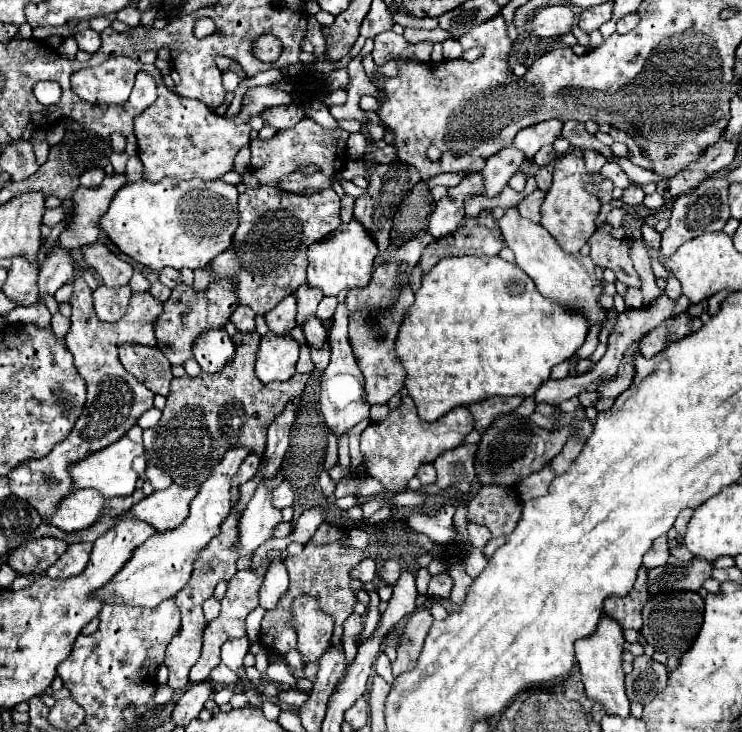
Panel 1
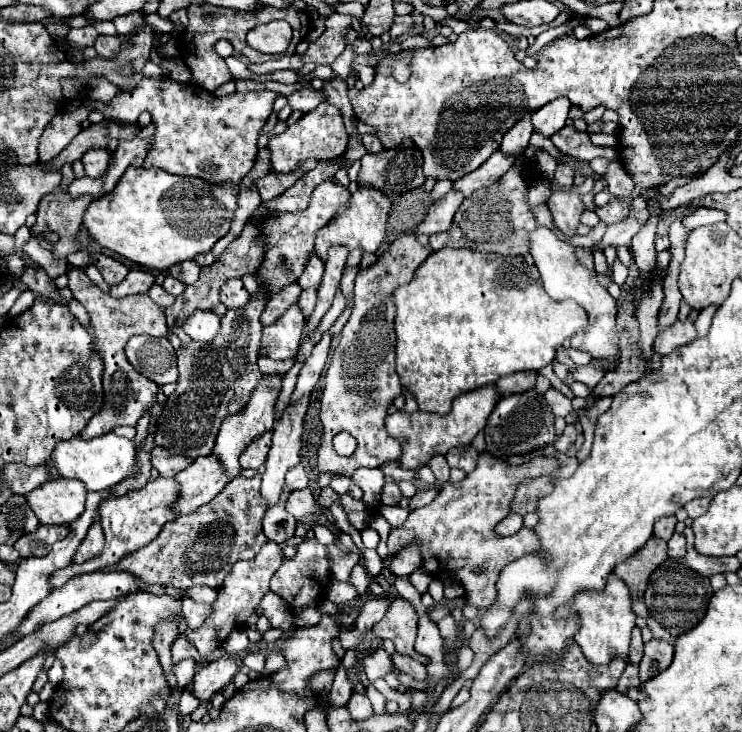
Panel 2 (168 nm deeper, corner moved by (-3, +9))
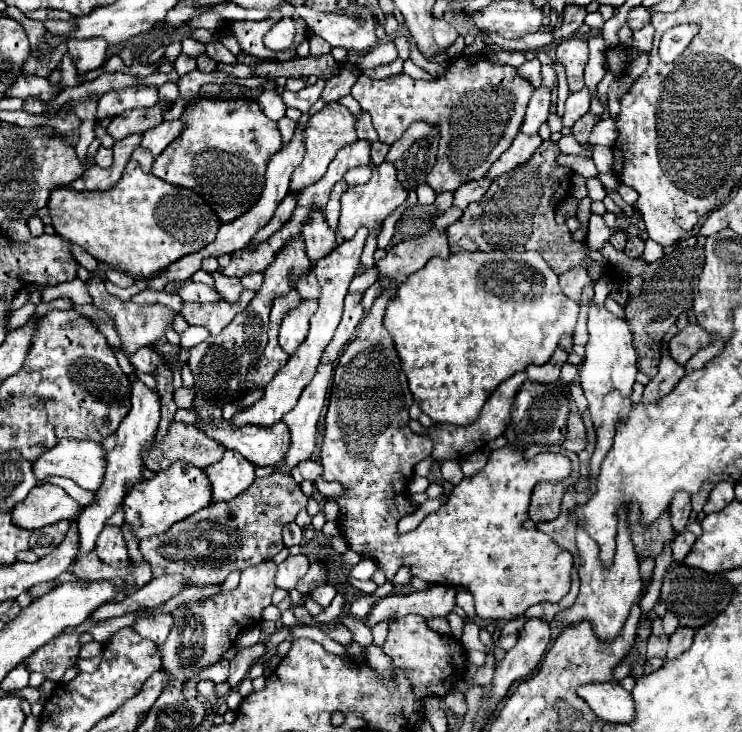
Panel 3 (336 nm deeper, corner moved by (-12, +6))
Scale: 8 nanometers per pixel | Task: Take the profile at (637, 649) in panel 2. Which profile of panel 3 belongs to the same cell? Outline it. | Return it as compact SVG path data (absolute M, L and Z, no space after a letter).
M656 617L652 621L652 635L648 639L648 653L646 655L648 655L648 659L652 659L652 657L662 657L664 659L666 649L668 649L668 635L662 629L662 619Z

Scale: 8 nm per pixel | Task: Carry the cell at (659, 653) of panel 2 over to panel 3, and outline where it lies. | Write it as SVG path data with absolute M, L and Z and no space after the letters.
M678 627L678 629L672 633L670 643L668 643L668 659L674 659L674 657L678 657L680 653L684 653L684 651L692 645L694 635L696 635L694 629Z

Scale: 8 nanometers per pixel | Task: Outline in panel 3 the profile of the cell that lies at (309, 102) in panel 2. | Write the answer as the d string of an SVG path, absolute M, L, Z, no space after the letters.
M354 65L354 67L356 67L356 69L346 69L346 67L344 67L338 75L334 75L332 79L328 79L328 83L326 83L324 91L322 91L322 99L324 99L326 103L338 101L338 99L342 99L344 95L350 93L352 85L356 83L358 75L362 73L362 69L360 69L358 65Z

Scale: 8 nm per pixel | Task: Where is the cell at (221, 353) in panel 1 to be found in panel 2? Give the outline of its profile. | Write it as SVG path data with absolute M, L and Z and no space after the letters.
M195 312L187 322L183 324L183 330L191 336L191 340L199 342L211 342L221 326L221 318L213 312Z

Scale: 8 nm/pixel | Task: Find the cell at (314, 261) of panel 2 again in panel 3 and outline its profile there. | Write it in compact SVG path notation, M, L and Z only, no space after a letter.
M312 209L312 221L302 229L310 259L322 259L334 249L334 231L328 229L322 209Z

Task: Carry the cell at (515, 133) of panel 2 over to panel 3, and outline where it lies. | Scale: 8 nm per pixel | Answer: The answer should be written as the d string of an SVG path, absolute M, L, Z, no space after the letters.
M538 87L528 103L528 109L526 109L526 119L522 123L522 133L526 135L534 135L538 133L538 127L542 123L546 123L548 115L550 115L550 89L548 87Z

